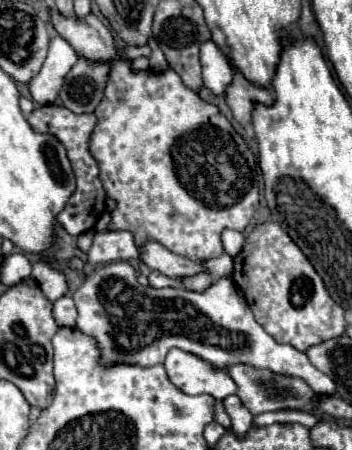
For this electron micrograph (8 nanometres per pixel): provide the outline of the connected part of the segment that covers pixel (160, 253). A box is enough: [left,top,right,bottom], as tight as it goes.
[139,240,205,278]

